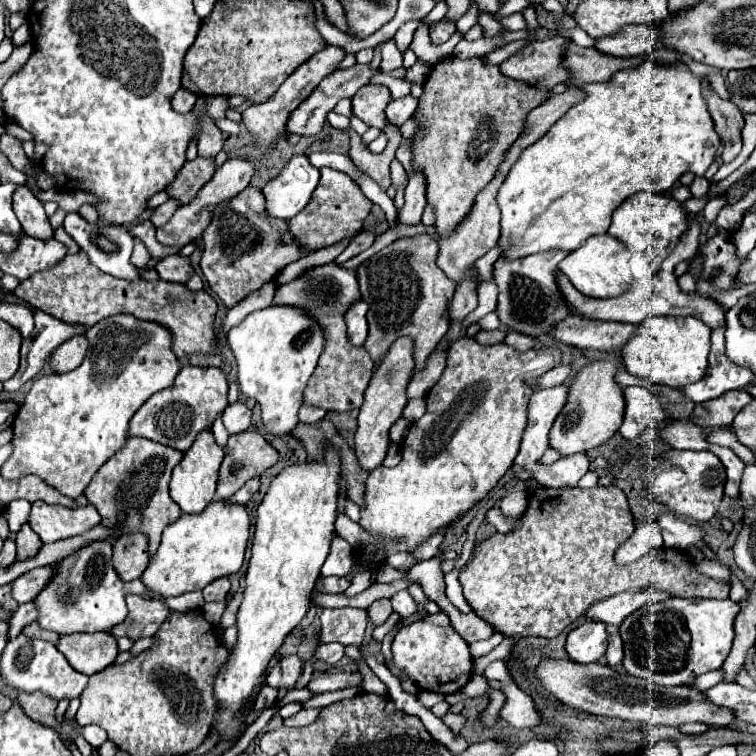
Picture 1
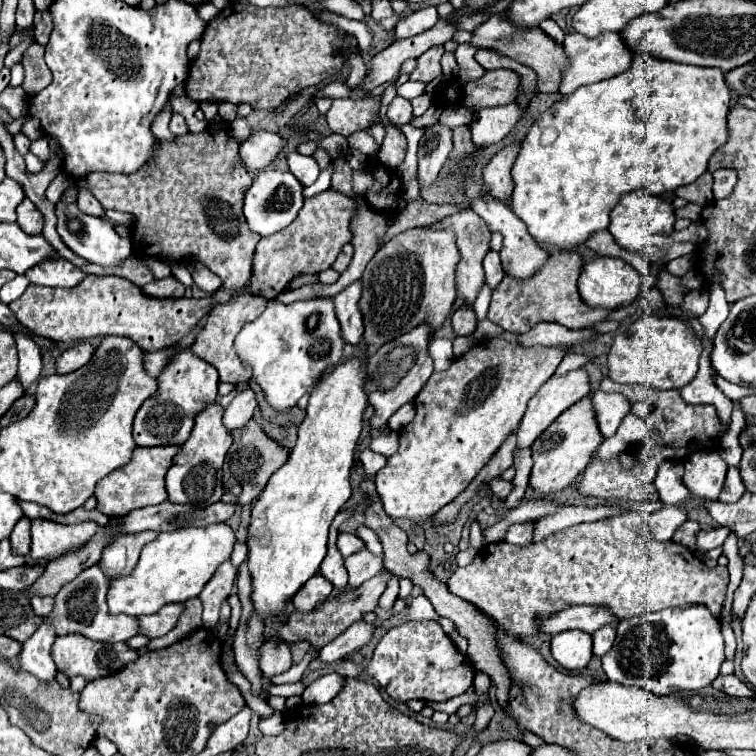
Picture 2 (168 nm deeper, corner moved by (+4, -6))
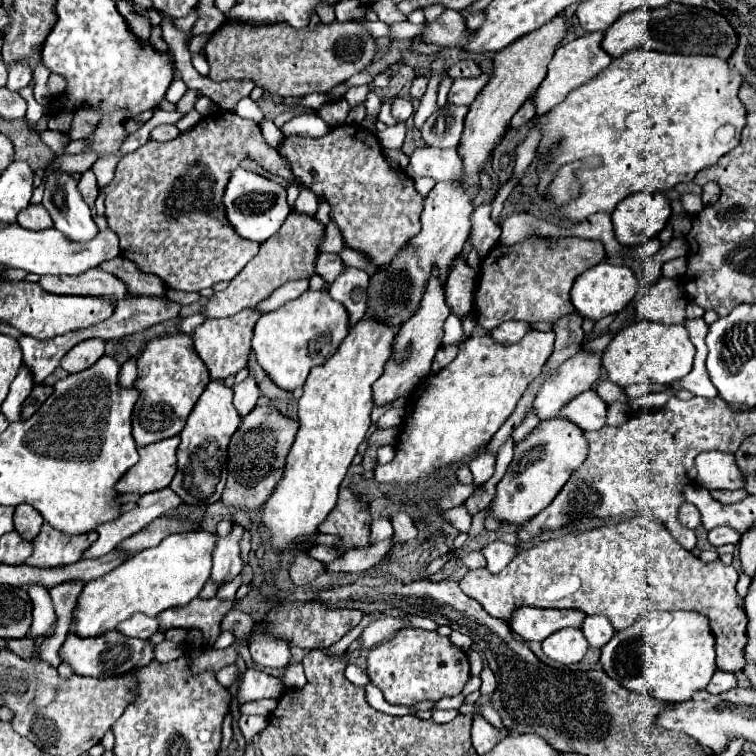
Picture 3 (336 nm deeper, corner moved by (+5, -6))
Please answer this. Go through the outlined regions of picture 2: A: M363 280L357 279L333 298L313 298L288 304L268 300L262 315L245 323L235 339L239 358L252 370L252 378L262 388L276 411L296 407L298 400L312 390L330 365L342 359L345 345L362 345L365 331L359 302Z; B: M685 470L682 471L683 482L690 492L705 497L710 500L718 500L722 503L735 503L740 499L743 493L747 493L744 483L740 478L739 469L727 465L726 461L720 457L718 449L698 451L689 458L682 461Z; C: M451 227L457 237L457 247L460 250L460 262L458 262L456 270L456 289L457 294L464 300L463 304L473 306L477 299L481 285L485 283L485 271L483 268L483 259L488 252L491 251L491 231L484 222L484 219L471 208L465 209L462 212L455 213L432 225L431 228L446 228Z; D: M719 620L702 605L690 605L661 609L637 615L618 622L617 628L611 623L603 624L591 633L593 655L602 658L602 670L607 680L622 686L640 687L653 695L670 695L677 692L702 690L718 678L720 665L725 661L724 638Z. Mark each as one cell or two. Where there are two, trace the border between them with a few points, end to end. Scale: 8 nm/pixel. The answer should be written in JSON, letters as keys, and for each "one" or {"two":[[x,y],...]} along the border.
{"A":{"two":[[333,298],[334,312],[339,323],[340,333],[346,343]]},"B":{"two":[[728,466],[723,484],[717,494],[717,499]]},"C":"one","D":{"two":[[616,628],[611,647],[600,657]]}}

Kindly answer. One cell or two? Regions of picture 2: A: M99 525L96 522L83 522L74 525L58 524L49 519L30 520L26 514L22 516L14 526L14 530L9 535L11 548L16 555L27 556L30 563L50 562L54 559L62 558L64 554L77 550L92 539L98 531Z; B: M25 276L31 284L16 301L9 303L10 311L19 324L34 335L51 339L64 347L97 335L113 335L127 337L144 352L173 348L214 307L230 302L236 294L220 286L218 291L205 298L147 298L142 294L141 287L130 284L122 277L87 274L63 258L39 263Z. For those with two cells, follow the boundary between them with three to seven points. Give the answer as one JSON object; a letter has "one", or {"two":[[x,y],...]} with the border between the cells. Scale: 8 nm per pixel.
{"A":{"two":[[31,520],[30,538],[28,556]]},"B":{"two":[[87,274],[79,283],[69,288],[31,283]]}}

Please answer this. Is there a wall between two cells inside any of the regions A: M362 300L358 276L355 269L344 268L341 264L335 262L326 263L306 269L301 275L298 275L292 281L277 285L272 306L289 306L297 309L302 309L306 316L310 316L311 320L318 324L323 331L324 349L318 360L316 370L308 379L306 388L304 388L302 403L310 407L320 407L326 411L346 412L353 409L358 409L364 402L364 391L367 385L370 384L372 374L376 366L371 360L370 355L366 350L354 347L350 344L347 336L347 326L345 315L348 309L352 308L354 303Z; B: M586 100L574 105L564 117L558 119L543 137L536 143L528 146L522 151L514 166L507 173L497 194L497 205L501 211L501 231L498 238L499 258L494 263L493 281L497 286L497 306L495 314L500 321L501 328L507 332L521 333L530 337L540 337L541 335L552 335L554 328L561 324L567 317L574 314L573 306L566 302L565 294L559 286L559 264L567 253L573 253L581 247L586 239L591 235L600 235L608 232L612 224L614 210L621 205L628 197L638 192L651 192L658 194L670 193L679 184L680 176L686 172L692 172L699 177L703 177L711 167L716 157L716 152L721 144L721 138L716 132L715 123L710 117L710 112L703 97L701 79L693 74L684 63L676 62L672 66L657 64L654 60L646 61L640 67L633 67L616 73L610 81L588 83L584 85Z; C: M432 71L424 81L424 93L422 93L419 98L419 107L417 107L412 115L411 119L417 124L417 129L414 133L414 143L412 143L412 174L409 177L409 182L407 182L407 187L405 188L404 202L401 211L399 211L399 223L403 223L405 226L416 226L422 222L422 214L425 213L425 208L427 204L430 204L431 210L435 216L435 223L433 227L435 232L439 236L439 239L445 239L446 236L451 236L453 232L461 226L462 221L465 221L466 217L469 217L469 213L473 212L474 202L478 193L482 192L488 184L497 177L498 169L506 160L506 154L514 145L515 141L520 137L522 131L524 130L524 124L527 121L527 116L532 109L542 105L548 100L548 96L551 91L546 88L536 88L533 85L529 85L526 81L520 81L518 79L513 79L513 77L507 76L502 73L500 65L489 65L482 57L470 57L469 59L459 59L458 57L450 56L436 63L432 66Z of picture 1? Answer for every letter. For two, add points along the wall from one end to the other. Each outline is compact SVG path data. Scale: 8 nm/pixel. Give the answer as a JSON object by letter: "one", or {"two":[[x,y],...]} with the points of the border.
{"A":"one","B":{"two":[[566,254],[560,249],[551,249],[523,256],[520,259],[498,261]]},"C":{"two":[[413,174],[420,173],[424,177],[424,196],[427,203]]}}

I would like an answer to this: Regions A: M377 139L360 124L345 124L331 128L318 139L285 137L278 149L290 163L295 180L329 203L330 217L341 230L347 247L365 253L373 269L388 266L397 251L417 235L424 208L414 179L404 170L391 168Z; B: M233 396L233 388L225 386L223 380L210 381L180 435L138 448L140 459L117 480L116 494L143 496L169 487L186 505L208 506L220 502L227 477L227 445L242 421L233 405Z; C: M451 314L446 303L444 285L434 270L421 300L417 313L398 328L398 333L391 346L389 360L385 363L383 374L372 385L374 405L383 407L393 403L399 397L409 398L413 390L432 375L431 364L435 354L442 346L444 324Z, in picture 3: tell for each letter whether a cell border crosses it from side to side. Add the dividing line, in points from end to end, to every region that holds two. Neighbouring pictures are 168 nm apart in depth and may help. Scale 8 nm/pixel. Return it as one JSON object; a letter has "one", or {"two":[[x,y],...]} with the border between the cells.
{"A":"one","B":{"two":[[179,436],[179,444],[175,451],[176,470],[169,486]]},"C":"one"}

